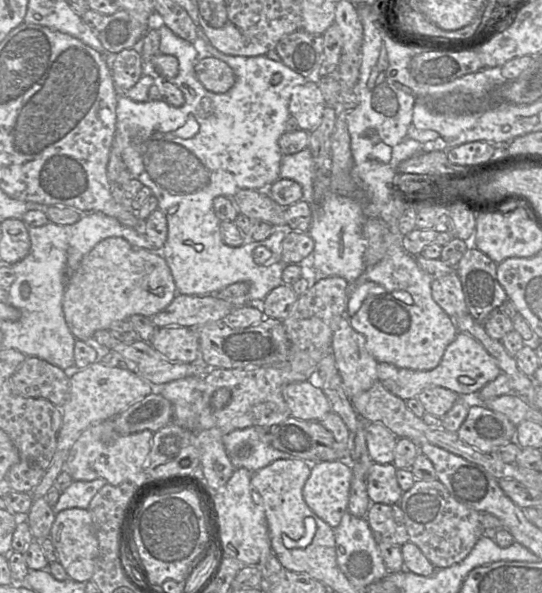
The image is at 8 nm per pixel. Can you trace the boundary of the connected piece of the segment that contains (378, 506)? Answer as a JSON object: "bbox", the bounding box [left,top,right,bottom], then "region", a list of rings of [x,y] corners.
{"bbox":[366,503,409,546],"region":[[[372,503],[366,520],[379,542],[402,546],[409,541],[404,514],[399,504]]]}

